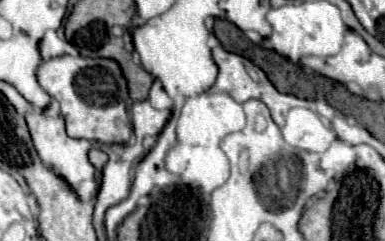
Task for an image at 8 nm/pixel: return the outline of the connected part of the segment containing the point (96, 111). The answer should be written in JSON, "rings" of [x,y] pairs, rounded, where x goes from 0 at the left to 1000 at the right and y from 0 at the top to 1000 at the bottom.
{"rings":[[[158,228],[112,253],[96,286],[96,328],[101,353],[158,427],[158,477],[184,568],[268,593],[330,593],[340,577],[340,510],[325,427],[335,386],[299,253]]]}

